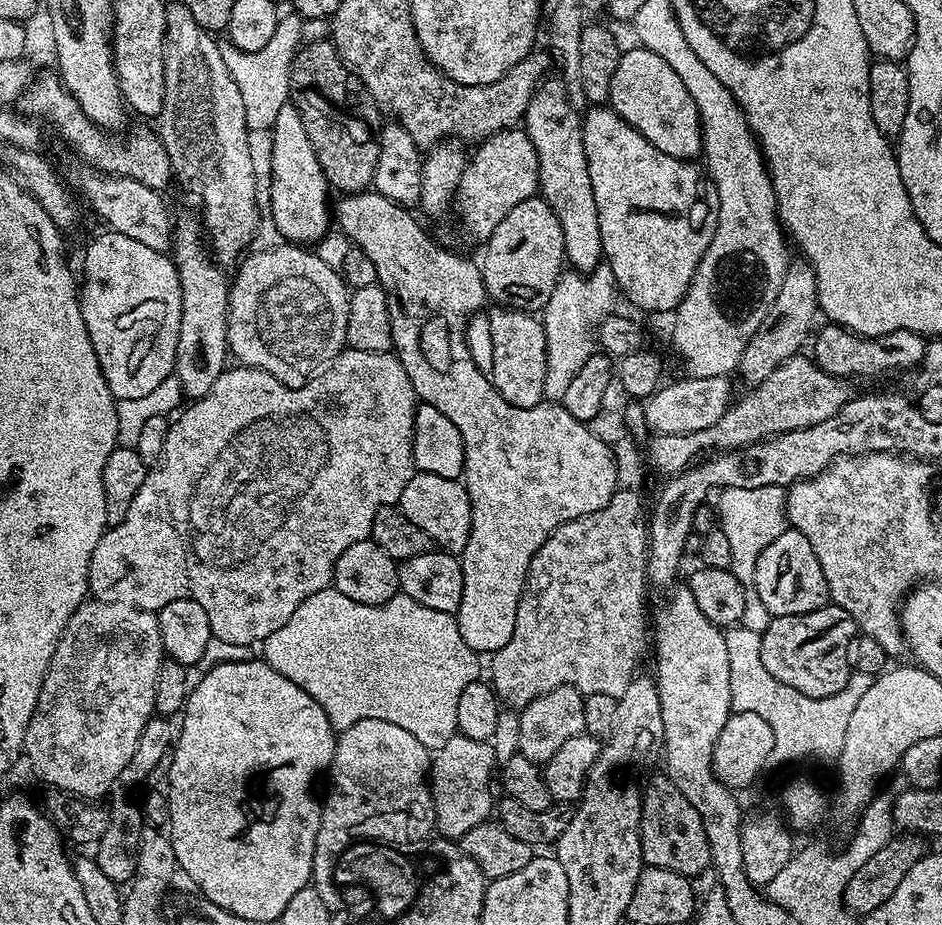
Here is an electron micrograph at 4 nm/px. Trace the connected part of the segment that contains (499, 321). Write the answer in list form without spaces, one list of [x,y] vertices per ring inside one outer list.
[[[504,306],[493,307],[493,312],[487,313],[491,341],[493,342],[494,362],[490,373],[492,385],[510,402],[510,406],[529,408],[545,403],[544,387],[546,386],[546,334],[545,321],[535,320],[533,313],[528,310],[509,310]]]

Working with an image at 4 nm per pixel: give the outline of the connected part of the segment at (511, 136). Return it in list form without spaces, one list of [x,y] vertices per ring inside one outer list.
[[[519,127],[499,131],[479,143],[474,156],[464,165],[464,173],[456,187],[454,212],[460,215],[460,224],[479,242],[487,242],[494,234],[494,226],[526,198],[537,195],[540,187],[537,151],[527,132]]]

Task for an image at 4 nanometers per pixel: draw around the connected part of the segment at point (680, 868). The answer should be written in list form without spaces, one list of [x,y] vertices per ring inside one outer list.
[[[659,774],[642,788],[640,798],[640,849],[645,865],[649,868],[665,868],[689,878],[696,878],[699,872],[709,871],[712,863],[710,842],[706,842],[706,834],[702,830],[702,818],[698,818],[698,810],[686,802],[686,794],[674,786],[667,775]]]

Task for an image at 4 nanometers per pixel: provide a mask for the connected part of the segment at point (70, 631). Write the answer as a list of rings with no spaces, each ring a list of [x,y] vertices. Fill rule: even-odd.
[[[100,598],[81,604],[70,622],[66,622],[60,641],[56,643],[30,726],[26,726],[23,755],[26,760],[28,756],[37,778],[52,788],[73,792],[73,797],[89,802],[100,798],[96,796],[107,797],[122,770],[126,770],[126,762],[134,758],[138,738],[142,738],[146,722],[156,712],[154,690],[158,686],[158,670],[165,659],[156,613],[143,612],[127,602],[105,602]]]

